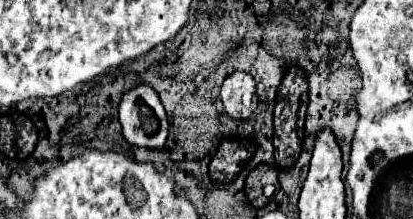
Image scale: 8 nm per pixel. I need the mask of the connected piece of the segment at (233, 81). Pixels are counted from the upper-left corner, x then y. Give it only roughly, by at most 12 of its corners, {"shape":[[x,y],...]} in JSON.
{"shape":[[246,72],[222,82],[220,100],[232,118],[256,110],[256,82]]}

